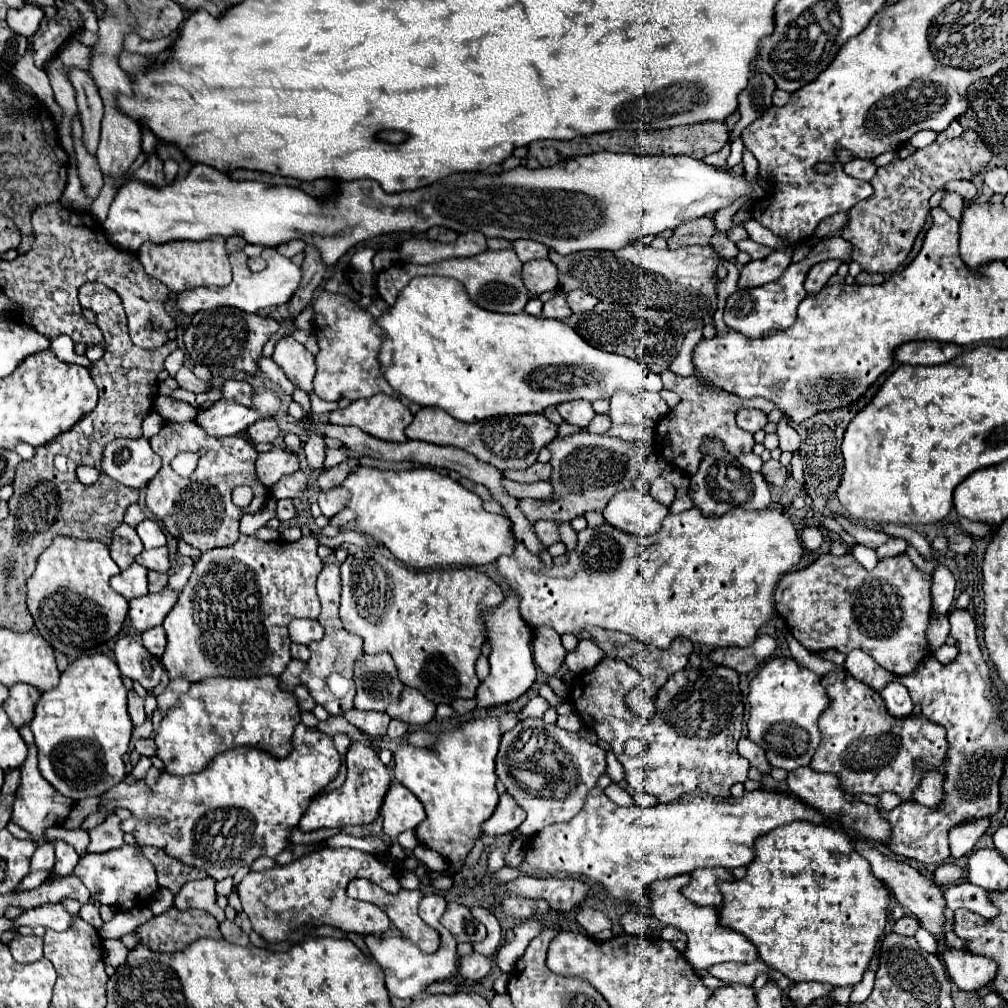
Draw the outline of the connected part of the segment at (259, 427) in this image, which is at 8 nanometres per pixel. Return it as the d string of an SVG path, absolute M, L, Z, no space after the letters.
M263 419L253 423L247 433L251 435L253 441L261 441L261 443L273 443L279 437L279 423L275 419Z

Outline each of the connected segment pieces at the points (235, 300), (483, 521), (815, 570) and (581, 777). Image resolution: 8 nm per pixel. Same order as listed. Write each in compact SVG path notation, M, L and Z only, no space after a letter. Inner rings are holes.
M263 249L261 255L267 265L263 271L253 273L247 267L247 255L243 251L231 253L229 257L231 257L231 265L233 265L233 281L227 287L195 287L195 289L179 293L179 299L177 299L179 309L183 313L197 313L201 309L215 309L219 305L229 305L229 307L237 307L245 313L257 313L259 309L287 303L301 283L299 265L295 265L291 259L279 255L277 249Z
M357 465L349 479L341 483L343 489L351 493L347 509L353 509L357 519L357 531L365 537L373 537L385 545L399 561L407 567L427 569L427 567L449 567L449 565L487 565L501 555L513 551L511 523L503 515L495 515L483 509L483 499L473 491L465 489L461 483L447 475L437 473L431 467L419 467L411 471L381 471L375 467Z
M829 553L821 555L811 565L791 571L779 579L775 589L775 609L785 617L791 635L813 653L835 649L847 655L853 649L861 649L893 675L911 675L919 661L931 653L927 641L927 629L933 617L931 575L919 571L905 553L877 561L871 571L857 563L851 553L843 557Z
M527 717L523 721L519 721L515 725L515 729L503 733L499 753L497 753L497 777L499 777L499 781L507 787L507 793L511 793L511 797L527 811L525 823L521 823L519 829L513 835L515 837L531 837L531 835L539 833L547 825L569 821L583 807L585 795L589 793L589 789L593 789L597 785L597 781L599 781L599 777L603 773L605 773L605 751L601 747L581 739L577 733L563 731L557 725L547 725L539 717L535 717L535 719ZM557 747L561 747L563 757L555 755Z

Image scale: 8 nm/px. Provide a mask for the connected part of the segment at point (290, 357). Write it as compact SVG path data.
M285 335L275 343L271 359L285 371L285 375L293 381L293 385L301 387L307 393L313 391L315 357L291 335Z

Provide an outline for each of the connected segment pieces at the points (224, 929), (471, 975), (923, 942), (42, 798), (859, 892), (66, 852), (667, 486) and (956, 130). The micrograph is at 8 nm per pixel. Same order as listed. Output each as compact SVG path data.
M223 921L221 923L221 933L227 941L231 943L237 943L237 945L249 945L249 935L239 927L235 925L233 921Z
M471 953L459 959L459 973L463 975L463 979L483 979L493 967L493 959L481 955L481 953Z
M919 925L919 931L915 933L915 939L917 939L919 947L923 947L925 951L929 951L929 953L935 953L935 951L937 951L937 949L935 949L937 941L933 939L933 935L931 935L929 931L923 931L923 925Z
M29 745L29 755L25 759L25 763L19 767L21 771L21 783L15 795L15 803L13 803L13 823L17 823L19 827L23 827L25 831L29 831L33 835L35 841L43 841L45 835L43 831L51 825L63 825L69 811L73 809L73 799L61 795L53 785L49 785L39 769L37 769L37 747Z
M795 821L791 825L783 825L779 829L769 831L767 835L761 835L755 841L755 859L753 863L747 867L747 873L743 879L733 879L733 881L721 881L719 883L719 891L723 895L723 903L717 909L719 911L719 921L723 927L729 927L733 931L739 931L741 935L745 935L759 951L759 957L773 969L781 971L787 979L793 983L803 981L821 981L821 983L829 983L833 987L839 985L857 985L863 979L865 969L869 967L869 961L873 957L877 939L881 937L883 929L885 929L885 919L887 919L887 905L889 905L889 891L887 887L875 879L871 865L867 863L867 859L863 859L851 845L849 835L845 831L839 829L831 829L827 825L815 825L811 821Z
M55 839L51 843L55 847L55 867L53 867L53 871L57 875L71 875L75 865L77 865L77 861L79 861L77 851L69 843L65 843L61 839Z
M657 477L651 481L651 497L665 505L671 505L671 501L675 497L675 487L669 481L665 481L663 477Z
M953 121L953 123L951 123L947 129L938 134L935 143L940 144L944 142L944 139L953 139L958 137L962 132L963 128L958 123L958 121Z

